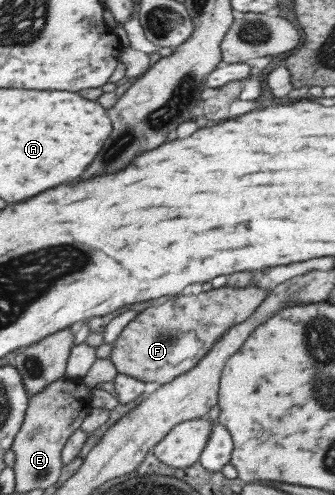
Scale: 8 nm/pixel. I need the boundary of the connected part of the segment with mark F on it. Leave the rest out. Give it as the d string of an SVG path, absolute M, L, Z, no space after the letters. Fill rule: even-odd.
M249 283L245 288L215 288L201 292L197 296L179 296L168 300L160 300L155 306L142 310L127 325L123 327L109 353L109 360L113 363L117 373L121 373L141 382L157 382L160 385L171 382L176 376L193 368L220 336L236 324L243 322L253 314L265 299L266 292L257 285Z

